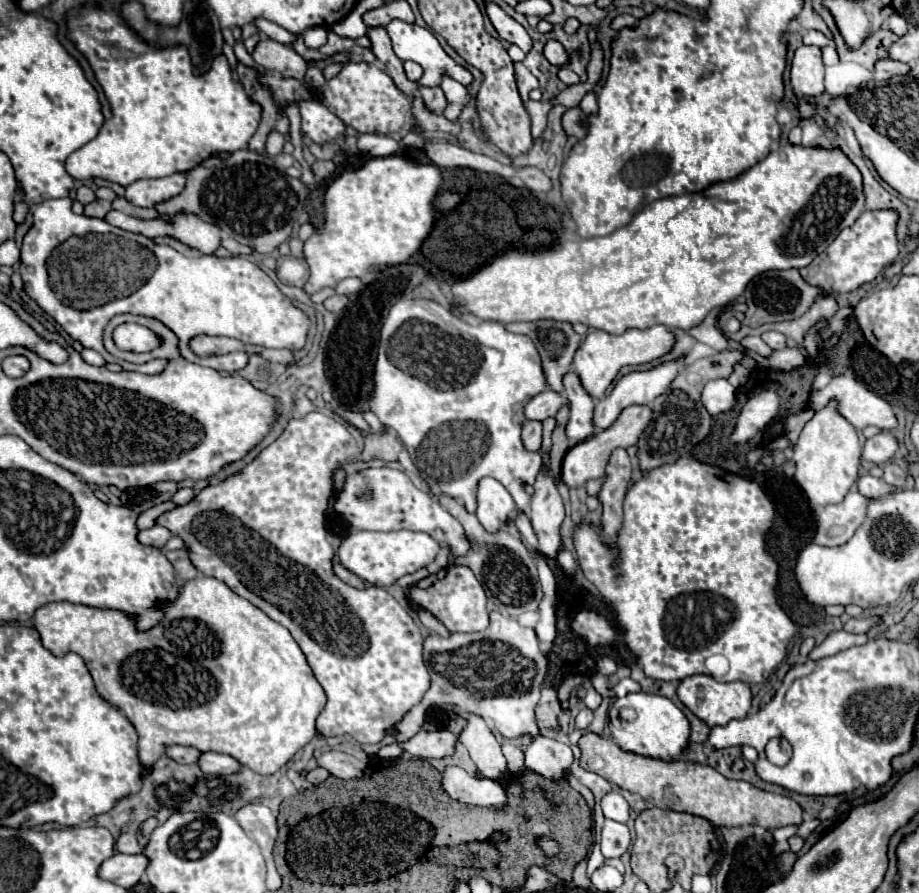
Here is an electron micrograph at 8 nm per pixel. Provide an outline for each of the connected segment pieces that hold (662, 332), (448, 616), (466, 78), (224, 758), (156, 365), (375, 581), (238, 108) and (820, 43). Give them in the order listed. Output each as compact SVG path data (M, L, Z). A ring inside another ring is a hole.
M654 325L648 329L626 329L620 335L610 335L606 331L590 331L582 341L580 349L576 351L572 367L574 373L580 377L580 383L584 385L586 393L594 399L600 399L604 397L608 385L614 381L620 367L642 365L652 359L658 359L672 349L672 343L674 343L674 335L664 325Z
M446 567L436 575L430 575L408 587L406 597L438 617L450 631L484 631L488 627L486 593L468 567Z
M390 21L390 23L386 25L386 31L388 31L388 35L390 35L392 49L394 49L394 53L396 53L398 59L402 59L402 61L412 59L412 61L416 61L416 63L420 63L420 65L424 67L424 75L422 75L422 79L418 81L420 85L436 87L436 85L440 85L442 75L450 75L450 77L454 77L456 81L460 81L462 85L468 85L468 83L472 81L472 75L470 75L462 65L458 65L454 59L450 59L450 57L444 53L444 49L440 47L440 43L438 43L438 39L432 35L432 31L428 31L428 29L424 29L424 27L416 25L416 23L406 23L406 21Z
M200 753L198 763L200 771L208 773L208 775L232 775L240 769L240 763L236 759L232 759L230 755L222 755L222 753Z
M120 361L122 369L126 371L138 371L138 373L148 373L148 375L156 375L156 373L162 373L164 367L166 367L166 361L152 361L152 363L144 363L144 365L132 365L132 363L124 363Z
M352 531L340 545L338 557L342 565L374 587L388 587L400 577L414 573L430 565L438 553L440 545L426 533L416 531Z
M94 7L70 11L68 35L86 55L114 115L104 123L92 141L76 149L66 159L66 171L74 179L82 179L82 175L98 175L102 179L128 187L138 179L160 179L172 173L186 173L208 157L220 155L224 151L234 153L248 147L248 139L254 135L260 123L260 105L248 99L240 81L234 81L226 57L216 57L208 73L194 77L188 49L152 49L152 45L136 37L136 33L124 25L120 15Z
M812 29L812 31L808 31L808 33L804 35L804 39L802 39L802 41L804 41L806 45L816 45L816 47L820 47L820 49L832 43L832 41L830 41L830 39L828 39L824 33L814 31L814 29Z

